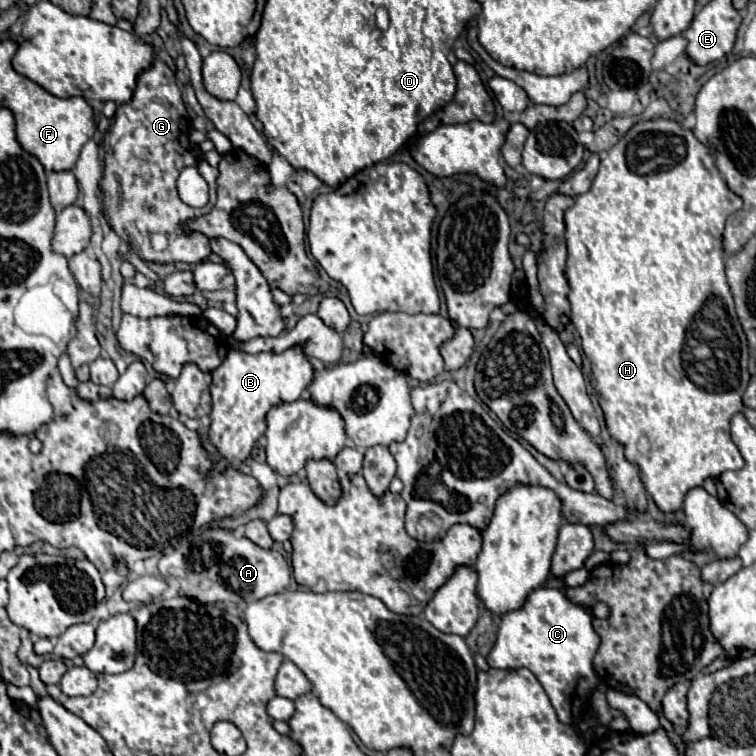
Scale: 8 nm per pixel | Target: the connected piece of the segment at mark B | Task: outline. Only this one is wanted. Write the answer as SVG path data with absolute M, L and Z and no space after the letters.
M299 346L289 348L281 354L259 352L243 354L229 350L227 360L215 368L211 382L211 426L209 442L215 446L213 472L225 472L235 464L243 464L251 454L257 438L265 432L265 414L283 402L295 402L301 398L301 390L311 384L313 366L305 358Z

